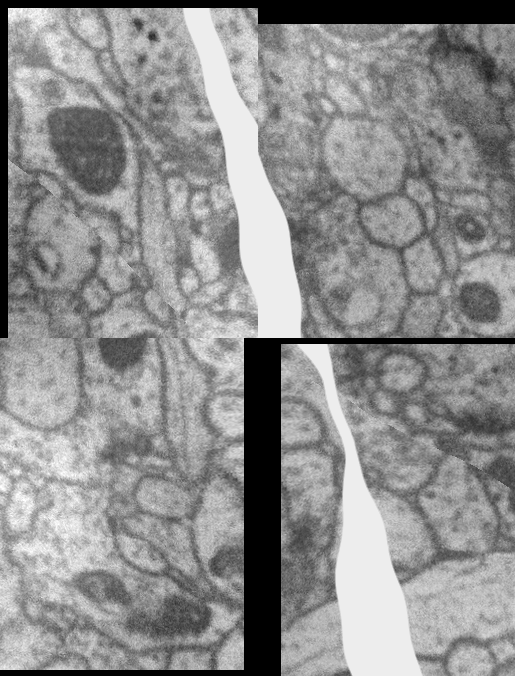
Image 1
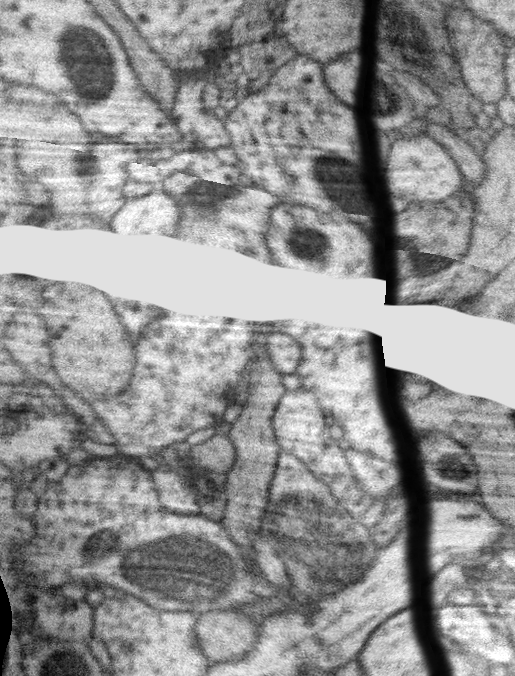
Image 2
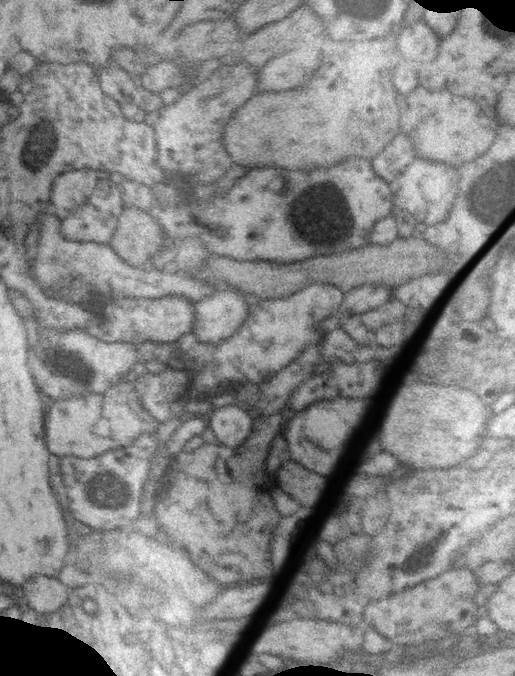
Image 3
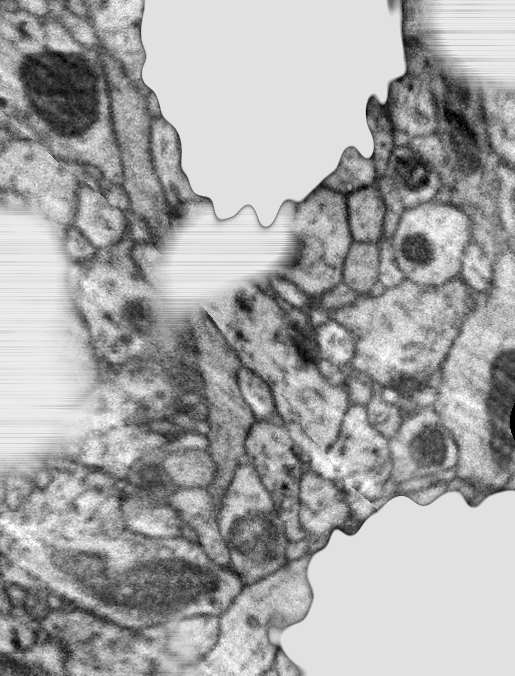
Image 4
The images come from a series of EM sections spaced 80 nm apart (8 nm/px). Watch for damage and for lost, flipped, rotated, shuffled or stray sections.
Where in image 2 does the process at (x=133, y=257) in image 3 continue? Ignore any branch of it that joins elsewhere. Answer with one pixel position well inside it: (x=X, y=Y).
(x=219, y=455)

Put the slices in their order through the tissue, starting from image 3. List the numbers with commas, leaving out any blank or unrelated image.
3, 1, 4, 2

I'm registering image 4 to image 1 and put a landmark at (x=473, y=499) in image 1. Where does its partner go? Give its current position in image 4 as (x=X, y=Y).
(x=366, y=452)

